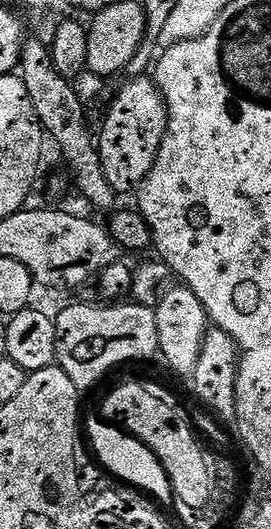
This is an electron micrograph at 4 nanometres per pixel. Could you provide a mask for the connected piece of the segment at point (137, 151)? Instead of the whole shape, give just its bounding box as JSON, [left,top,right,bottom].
[99,76,169,192]

